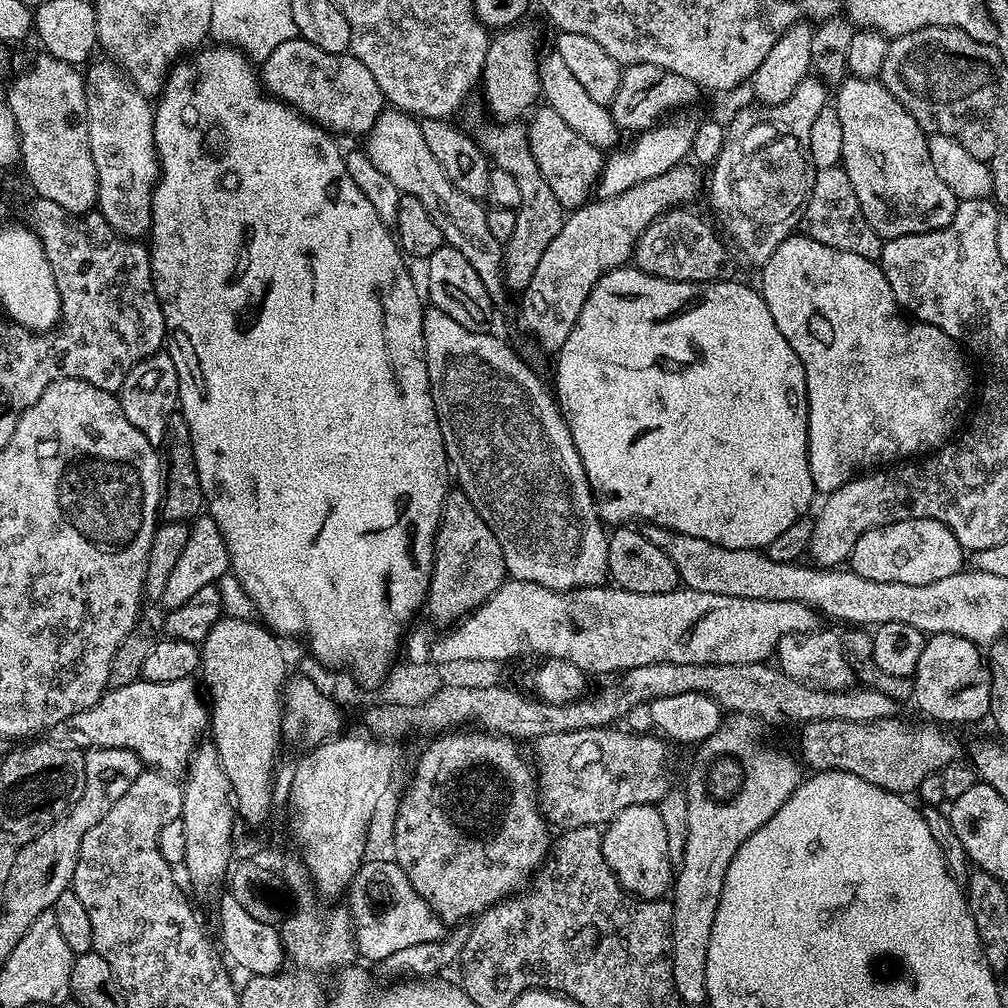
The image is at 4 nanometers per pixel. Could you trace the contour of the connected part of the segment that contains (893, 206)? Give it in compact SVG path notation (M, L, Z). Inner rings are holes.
M849 75L835 89L834 107L838 110L838 119L842 121L842 167L858 194L858 206L866 214L866 222L884 240L893 240L903 236L913 236L923 232L942 230L950 226L958 203L954 190L938 178L934 166L930 163L928 136L918 122L908 113L906 106L886 90L879 79L864 80L861 76Z

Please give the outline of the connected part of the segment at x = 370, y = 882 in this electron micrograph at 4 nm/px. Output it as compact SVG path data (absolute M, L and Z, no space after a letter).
M395 859L372 860L360 865L354 875L352 882L346 889L346 907L352 916L352 930L356 933L356 950L361 957L368 960L382 962L390 958L390 954L398 954L398 950L406 950L406 946L418 946L419 944L429 944L435 940L442 940L446 935L445 921L433 912L431 906L423 900L414 890L406 878L406 874L396 865Z

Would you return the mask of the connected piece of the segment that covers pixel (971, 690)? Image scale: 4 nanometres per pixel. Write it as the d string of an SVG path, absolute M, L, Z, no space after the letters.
M929 635L916 667L914 704L932 719L929 721L944 726L972 724L975 720L985 719L990 710L990 674L985 653L974 641L961 636Z

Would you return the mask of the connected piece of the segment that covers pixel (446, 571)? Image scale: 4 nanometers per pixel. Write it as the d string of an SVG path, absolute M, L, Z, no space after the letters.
M452 490L444 499L444 509L440 515L440 525L436 531L436 553L432 559L432 581L426 597L426 612L443 626L452 626L472 613L480 604L489 600L508 576L508 567L502 554L502 546L498 546L498 538L494 538L494 530L486 526L482 514L474 508L474 502L464 491Z

